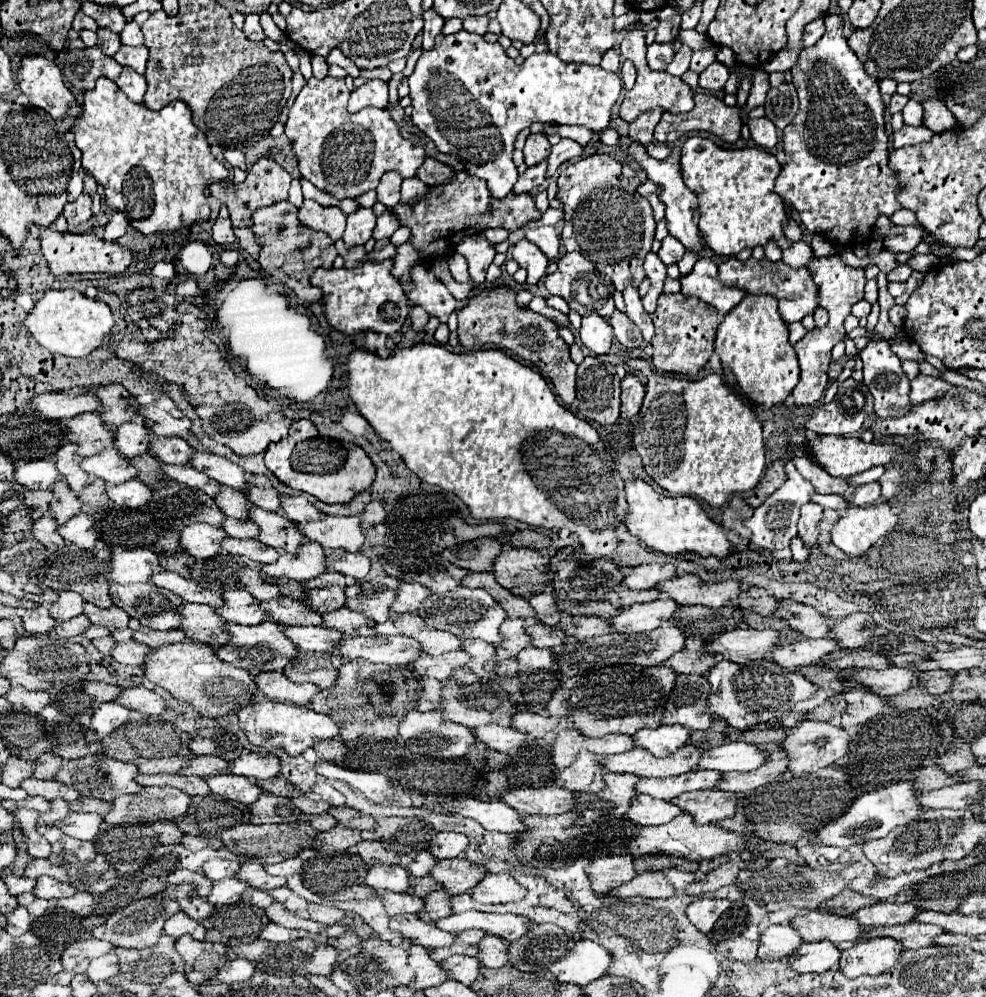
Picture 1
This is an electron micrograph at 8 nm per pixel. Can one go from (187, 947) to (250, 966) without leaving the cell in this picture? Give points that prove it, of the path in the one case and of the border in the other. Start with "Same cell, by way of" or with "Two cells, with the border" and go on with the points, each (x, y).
Two cells, with the border (217, 978), (218, 971), (222, 969), (222, 967), (229, 960)

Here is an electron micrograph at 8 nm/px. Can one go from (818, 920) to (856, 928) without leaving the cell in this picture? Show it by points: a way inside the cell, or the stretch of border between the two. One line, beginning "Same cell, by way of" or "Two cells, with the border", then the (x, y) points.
Same cell, by way of (837, 923)

